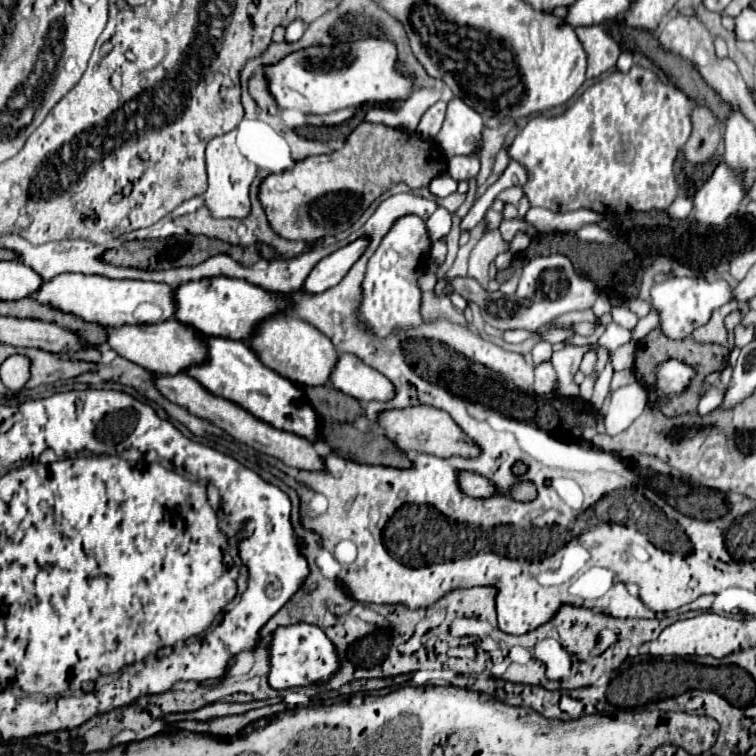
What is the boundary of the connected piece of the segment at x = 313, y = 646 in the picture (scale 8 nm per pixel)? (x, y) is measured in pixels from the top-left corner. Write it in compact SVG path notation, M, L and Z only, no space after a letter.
M290 624L290 626L278 626L274 630L270 644L270 672L268 672L268 684L274 690L282 688L288 690L296 686L322 682L334 676L334 672L338 672L338 656L334 652L334 644L330 644L322 628L312 624Z

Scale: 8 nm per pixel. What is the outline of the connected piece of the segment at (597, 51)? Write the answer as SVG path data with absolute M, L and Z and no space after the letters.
M598 26L598 28L578 28L576 36L586 52L586 76L588 78L596 78L614 68L620 56L620 46L610 34L606 34Z

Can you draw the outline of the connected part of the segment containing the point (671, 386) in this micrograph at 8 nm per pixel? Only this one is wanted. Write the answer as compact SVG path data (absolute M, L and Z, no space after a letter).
M668 360L662 366L658 366L656 376L658 376L658 388L650 392L650 400L680 394L686 388L686 384L694 378L694 370L678 360Z

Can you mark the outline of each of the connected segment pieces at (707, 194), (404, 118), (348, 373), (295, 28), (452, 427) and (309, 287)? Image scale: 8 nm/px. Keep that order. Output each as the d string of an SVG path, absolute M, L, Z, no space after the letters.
M724 162L718 164L714 174L694 196L694 208L688 216L698 226L720 226L730 214L740 210L742 186L738 174L730 172Z
M424 88L424 90L414 90L406 102L396 110L378 110L372 108L366 112L366 120L368 122L380 122L380 124L390 124L392 128L402 128L408 132L414 132L420 116L438 100L440 90L438 88Z
M338 354L336 366L330 374L330 384L356 398L356 400L390 400L394 396L394 386L386 376L374 372L374 368L366 366L354 354Z
M294 20L294 24L288 24L284 40L286 40L286 42L296 42L296 40L300 40L302 34L304 34L304 28L306 28L306 24L298 24L298 20Z
M410 406L402 410L384 410L376 418L376 426L386 432L386 436L398 446L411 462L421 454L451 458L454 456L478 456L478 448L466 440L464 432L450 420L450 414L434 406Z
M360 236L354 242L350 242L348 246L322 258L306 280L306 286L304 286L306 292L318 294L318 292L328 290L330 286L336 286L346 276L346 272L352 268L352 264L364 254L368 244L370 244L370 238Z

